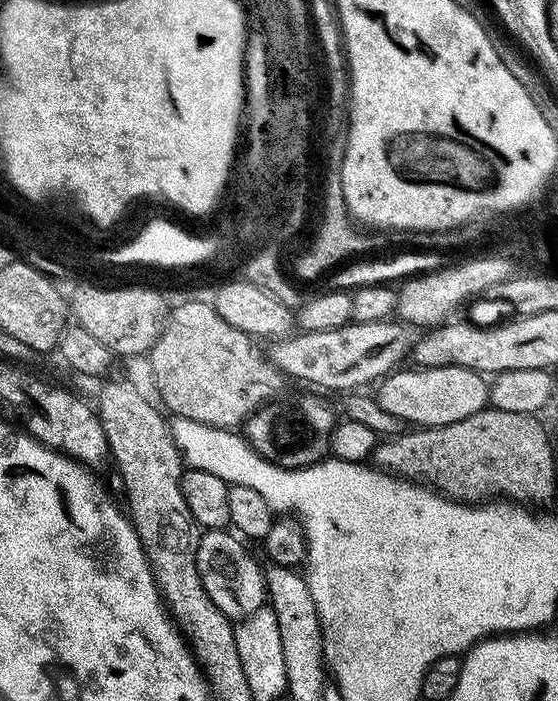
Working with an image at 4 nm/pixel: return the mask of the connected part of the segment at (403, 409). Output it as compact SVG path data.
M448 364L445 368L412 366L409 372L400 371L393 371L387 378L381 379L378 384L380 389L375 390L374 397L382 410L386 410L395 418L400 418L407 425L422 428L446 426L458 422L462 418L470 418L470 414L480 412L489 403L489 381L481 373L472 371L471 368L460 368L457 364Z

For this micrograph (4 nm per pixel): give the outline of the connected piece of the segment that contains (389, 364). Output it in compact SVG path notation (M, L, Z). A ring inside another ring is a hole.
M380 319L369 324L349 322L340 328L321 332L301 331L300 336L292 334L277 339L273 343L276 345L267 349L266 356L285 377L293 376L296 380L305 380L339 394L355 393L367 389L371 380L376 382L387 377L399 365L396 363L415 347L418 338L413 327L402 322L390 323Z

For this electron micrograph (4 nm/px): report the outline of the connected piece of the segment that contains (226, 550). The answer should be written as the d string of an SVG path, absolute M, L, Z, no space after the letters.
M222 528L201 531L197 566L202 586L214 606L232 622L246 619L266 604L264 568L244 547L245 541L231 531Z

